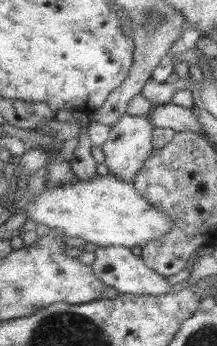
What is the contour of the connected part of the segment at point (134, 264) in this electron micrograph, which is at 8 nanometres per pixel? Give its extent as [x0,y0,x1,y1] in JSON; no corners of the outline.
[92,246,174,296]

